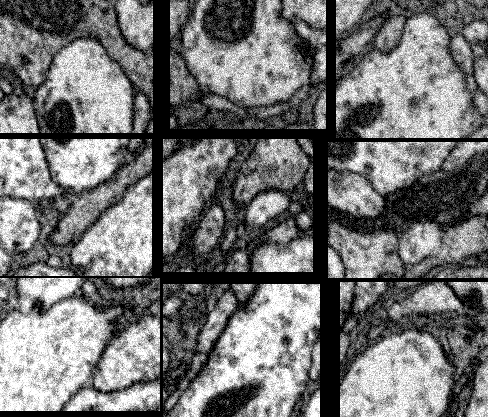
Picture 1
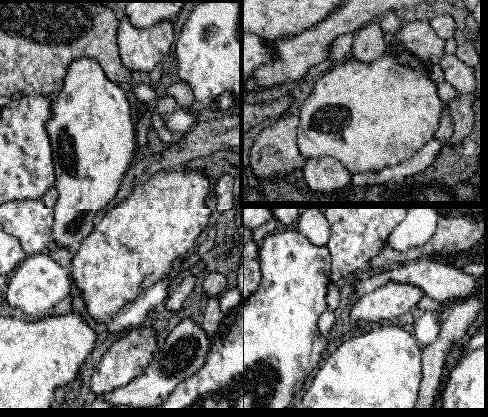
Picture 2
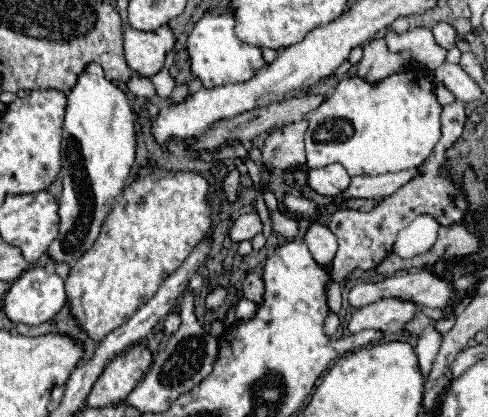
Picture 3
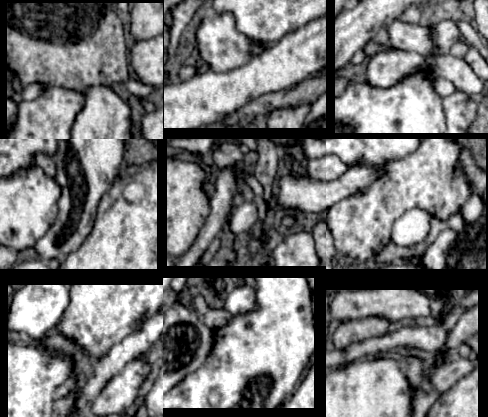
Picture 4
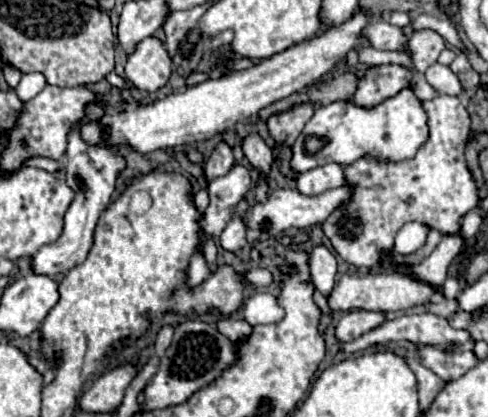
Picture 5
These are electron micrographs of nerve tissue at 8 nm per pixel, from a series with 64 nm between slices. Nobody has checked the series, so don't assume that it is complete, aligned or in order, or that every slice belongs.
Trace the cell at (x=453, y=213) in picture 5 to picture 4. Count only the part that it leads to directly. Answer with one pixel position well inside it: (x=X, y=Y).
(x=431, y=179)

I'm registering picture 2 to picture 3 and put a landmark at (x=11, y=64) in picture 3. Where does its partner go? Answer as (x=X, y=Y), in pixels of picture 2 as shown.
(x=5, y=67)

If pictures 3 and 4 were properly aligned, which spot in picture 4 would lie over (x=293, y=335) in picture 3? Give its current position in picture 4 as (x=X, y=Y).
(x=281, y=326)

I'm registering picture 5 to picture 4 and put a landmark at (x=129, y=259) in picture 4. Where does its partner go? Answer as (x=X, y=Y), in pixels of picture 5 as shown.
(x=135, y=269)

